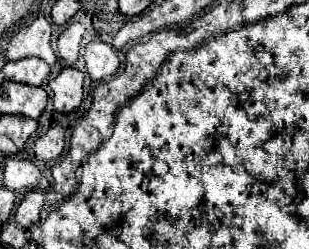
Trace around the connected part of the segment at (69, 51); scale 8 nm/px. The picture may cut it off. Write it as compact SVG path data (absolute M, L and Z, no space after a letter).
M71 23L57 39L57 49L59 49L59 57L63 61L67 61L69 65L77 63L79 57L79 43L81 37L85 33L85 27L81 23Z

